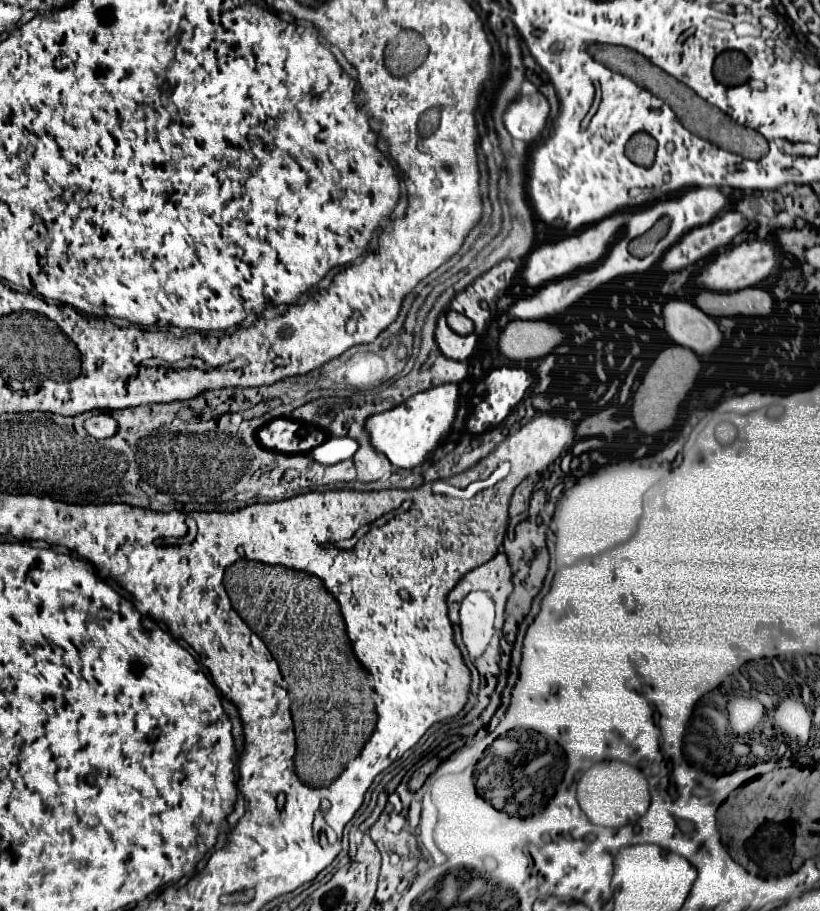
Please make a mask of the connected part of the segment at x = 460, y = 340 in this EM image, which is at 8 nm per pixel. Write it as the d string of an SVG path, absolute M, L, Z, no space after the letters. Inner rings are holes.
M437 328L437 344L439 350L447 356L447 358L455 358L455 360L467 360L475 348L477 348L477 334L467 334L467 336L457 336L451 330L449 332L441 332ZM441 334L441 336L439 336Z

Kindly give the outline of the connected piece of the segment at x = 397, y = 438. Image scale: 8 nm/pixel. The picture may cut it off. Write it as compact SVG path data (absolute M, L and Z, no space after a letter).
M439 384L435 388L415 394L405 404L393 410L371 416L367 420L367 432L371 434L373 448L377 452L383 452L397 468L407 470L421 468L453 428L457 404L459 404L459 384Z

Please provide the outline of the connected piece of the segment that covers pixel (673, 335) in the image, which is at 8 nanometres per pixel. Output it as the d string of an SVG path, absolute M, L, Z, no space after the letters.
M671 300L663 306L667 336L695 354L711 354L721 346L721 330L713 318L701 312L693 302Z

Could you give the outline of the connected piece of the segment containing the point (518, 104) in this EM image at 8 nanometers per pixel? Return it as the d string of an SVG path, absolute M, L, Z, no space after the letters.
M533 92L529 96L519 96L515 102L511 102L507 112L503 114L503 120L515 140L533 144L547 126L547 116L547 98L541 92Z

